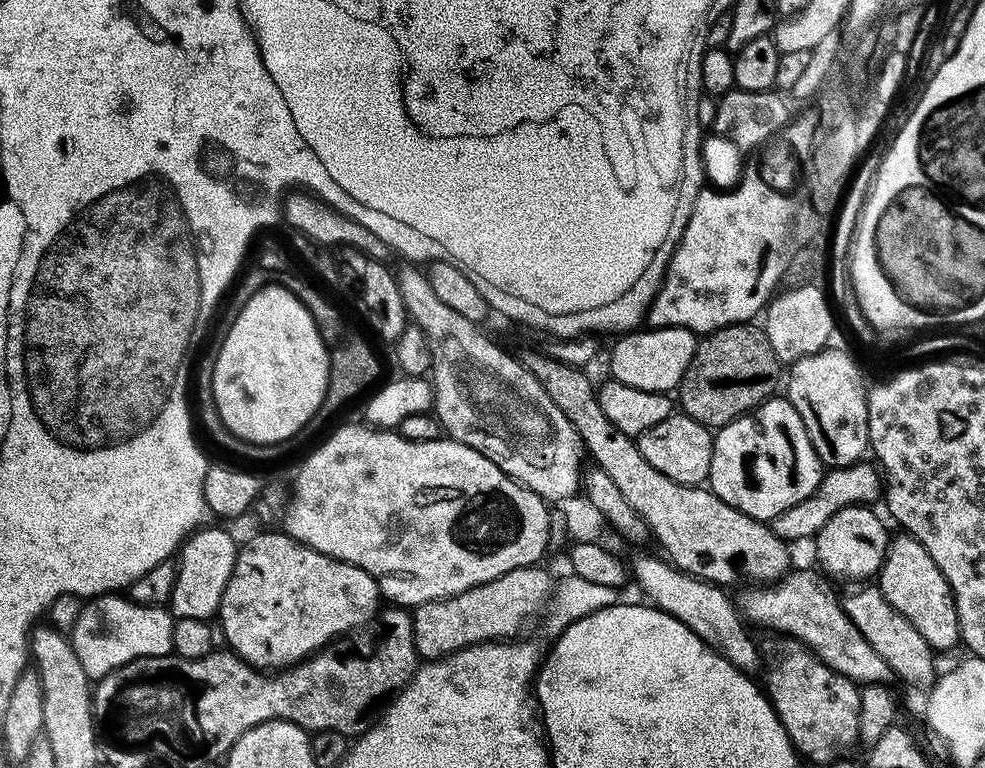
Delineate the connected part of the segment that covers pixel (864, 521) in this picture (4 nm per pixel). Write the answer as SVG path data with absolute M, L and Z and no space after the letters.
M849 506L838 510L838 514L834 514L816 533L814 545L816 556L820 559L819 567L829 577L841 576L844 580L856 580L852 582L868 582L884 565L890 532L884 529L883 522L870 509L868 506Z

